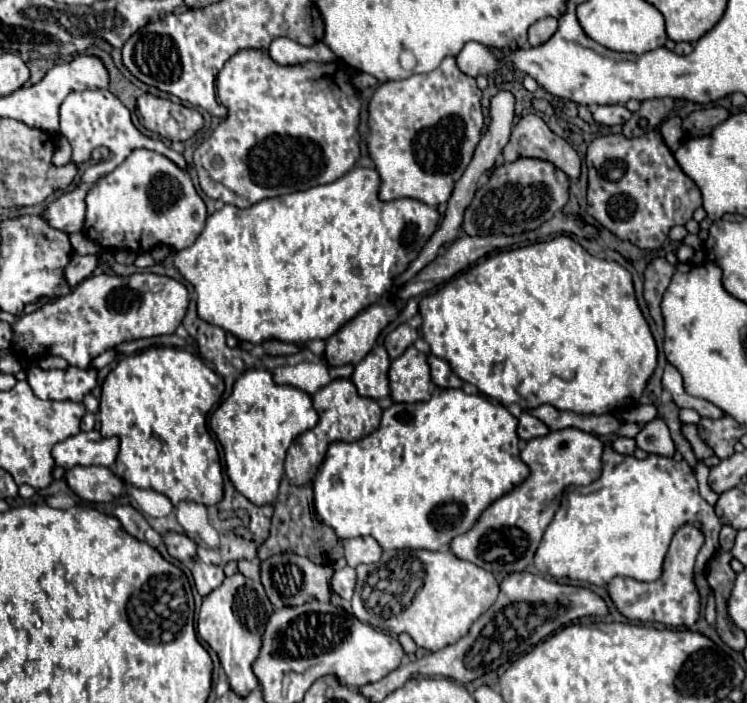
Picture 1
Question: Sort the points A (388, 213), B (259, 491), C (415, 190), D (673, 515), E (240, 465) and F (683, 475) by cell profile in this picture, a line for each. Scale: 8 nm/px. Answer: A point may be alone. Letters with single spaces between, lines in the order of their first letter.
A
B E
C
D F

